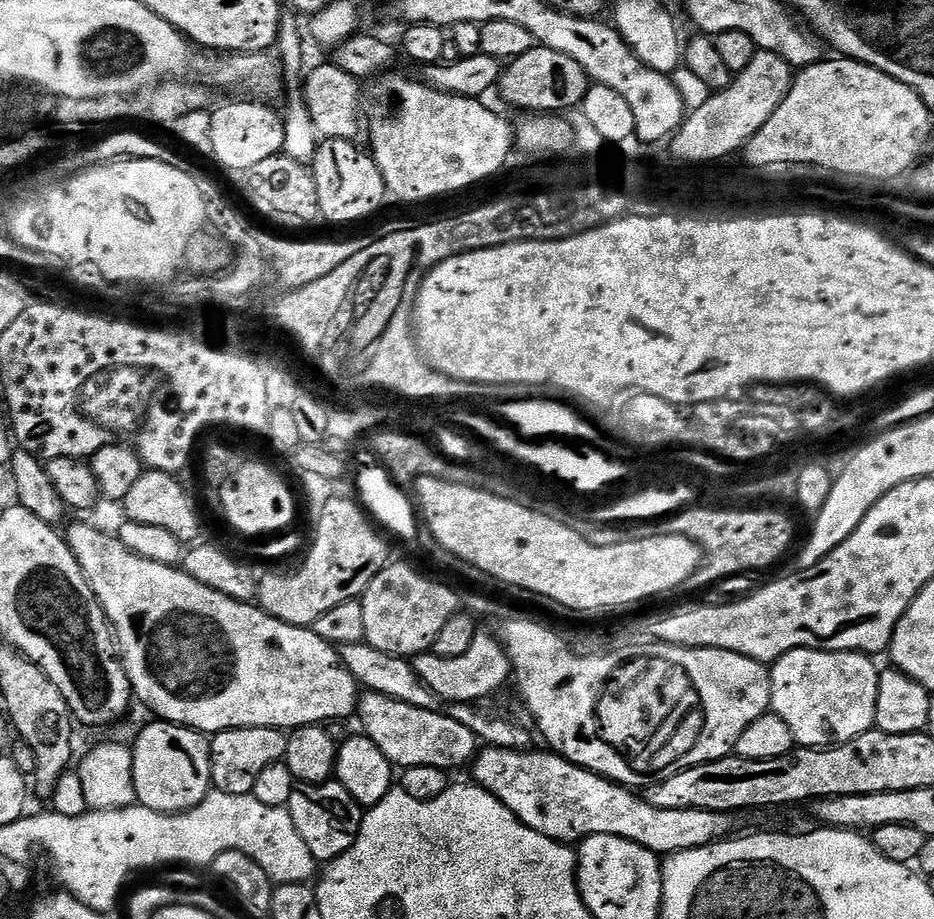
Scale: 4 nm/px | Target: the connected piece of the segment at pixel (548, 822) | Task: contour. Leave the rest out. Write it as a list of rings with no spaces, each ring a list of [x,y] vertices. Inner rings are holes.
[[[481,747],[475,760],[470,765],[471,779],[479,788],[485,788],[490,795],[498,798],[506,810],[510,810],[530,830],[538,830],[551,840],[559,840],[561,844],[575,845],[594,834],[610,834],[614,838],[626,838],[630,842],[638,842],[638,846],[646,846],[646,850],[655,852],[661,857],[671,856],[674,852],[694,850],[717,840],[727,840],[733,835],[737,817],[727,812],[711,812],[710,810],[658,810],[650,806],[633,789],[615,784],[596,772],[586,770],[564,756],[557,756],[551,750],[536,752],[522,748],[489,748]]]

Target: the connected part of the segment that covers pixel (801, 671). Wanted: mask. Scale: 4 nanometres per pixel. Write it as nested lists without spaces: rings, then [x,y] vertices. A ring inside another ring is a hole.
[[[795,648],[781,656],[779,660],[771,665],[770,675],[772,677],[772,702],[771,711],[775,712],[786,726],[790,726],[790,734],[794,734],[797,745],[802,748],[835,748],[838,744],[845,744],[862,734],[873,731],[876,728],[876,707],[878,706],[878,682],[880,681],[881,669],[871,655],[863,652],[823,652],[813,648]]]

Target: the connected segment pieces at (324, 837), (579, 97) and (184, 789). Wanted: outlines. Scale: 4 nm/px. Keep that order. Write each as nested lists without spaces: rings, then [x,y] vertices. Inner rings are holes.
[[[339,782],[300,784],[294,790],[294,794],[290,794],[287,809],[290,818],[294,818],[294,826],[298,826],[298,834],[302,834],[302,842],[306,842],[306,850],[310,850],[310,854],[317,862],[327,862],[346,854],[346,850],[354,846],[360,824],[364,821],[364,812],[360,803]]]
[[[533,46],[503,69],[498,93],[524,114],[564,114],[583,105],[589,87],[586,70],[582,70],[574,58],[566,58],[566,54],[558,54],[558,50]]]
[[[159,718],[151,721],[136,736],[136,744],[131,745],[134,758],[134,790],[139,807],[149,808],[155,812],[185,812],[202,798],[206,798],[213,791],[212,771],[210,770],[210,758],[212,757],[212,745],[209,737],[203,732],[196,732],[192,728],[183,728],[181,724],[169,724],[167,720]]]

